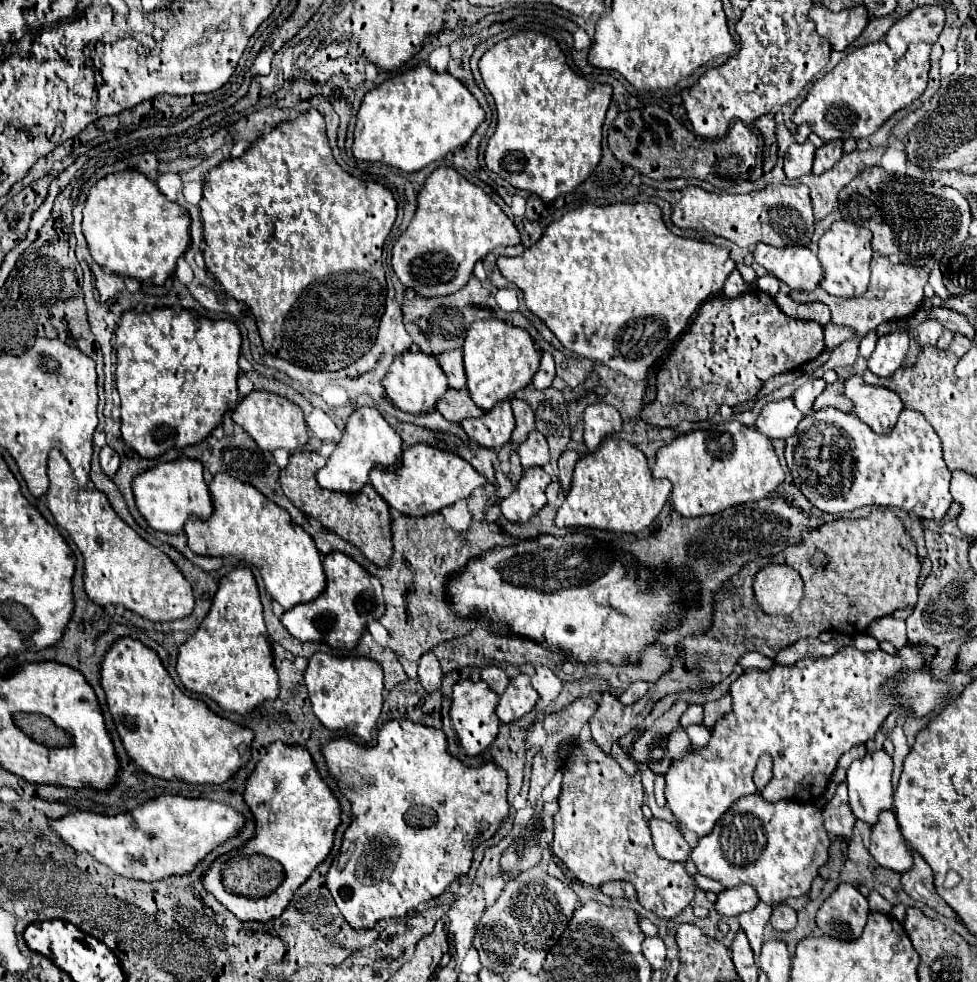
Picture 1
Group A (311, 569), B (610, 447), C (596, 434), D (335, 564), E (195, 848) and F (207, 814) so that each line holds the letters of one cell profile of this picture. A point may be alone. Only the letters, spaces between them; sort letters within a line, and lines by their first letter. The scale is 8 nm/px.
A
B
C
D
E F

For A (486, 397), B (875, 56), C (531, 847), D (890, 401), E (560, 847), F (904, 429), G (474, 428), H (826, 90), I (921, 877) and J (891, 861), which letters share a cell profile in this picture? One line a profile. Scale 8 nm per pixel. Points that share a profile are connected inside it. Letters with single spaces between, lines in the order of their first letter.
A
B H
C
D
E
F
G
I
J

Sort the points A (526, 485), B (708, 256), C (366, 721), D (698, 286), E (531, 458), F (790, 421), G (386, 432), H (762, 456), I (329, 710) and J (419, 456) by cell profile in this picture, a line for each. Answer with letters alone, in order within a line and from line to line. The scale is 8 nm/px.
A
B D
C I
E
F
G
H
J

